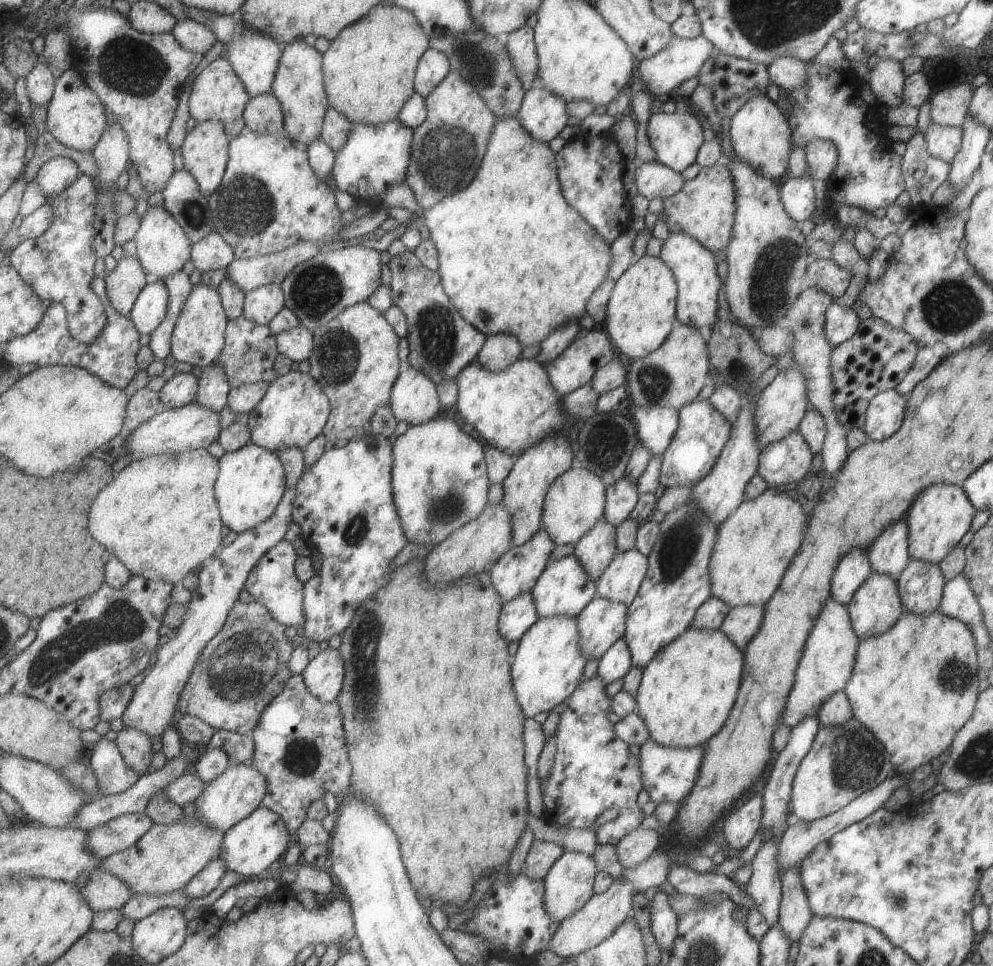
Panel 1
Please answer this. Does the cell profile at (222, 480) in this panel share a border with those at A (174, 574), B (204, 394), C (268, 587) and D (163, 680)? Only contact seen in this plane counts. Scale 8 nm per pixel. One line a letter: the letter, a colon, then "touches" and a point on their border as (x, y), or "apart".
A: touches (215, 481)
B: apart
C: apart
D: touches (267, 517)

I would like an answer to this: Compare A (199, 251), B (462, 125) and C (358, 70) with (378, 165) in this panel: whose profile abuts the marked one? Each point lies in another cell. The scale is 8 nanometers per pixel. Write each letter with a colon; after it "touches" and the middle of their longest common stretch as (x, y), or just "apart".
A: apart
B: touches (409, 155)
C: touches (374, 123)

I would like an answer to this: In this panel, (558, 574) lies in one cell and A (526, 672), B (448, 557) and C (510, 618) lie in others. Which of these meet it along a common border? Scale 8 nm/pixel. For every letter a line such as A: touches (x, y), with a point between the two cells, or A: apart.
A: touches (557, 614)
B: apart
C: touches (533, 604)

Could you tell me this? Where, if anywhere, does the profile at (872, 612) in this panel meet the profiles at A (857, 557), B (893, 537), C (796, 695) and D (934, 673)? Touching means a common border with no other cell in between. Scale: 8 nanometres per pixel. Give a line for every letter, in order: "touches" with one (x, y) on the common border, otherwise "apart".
A: touches (857, 588)
B: touches (884, 574)
C: touches (850, 624)
D: touches (885, 630)

